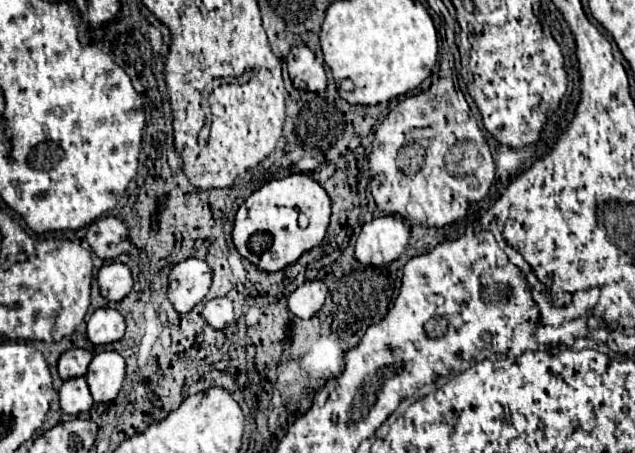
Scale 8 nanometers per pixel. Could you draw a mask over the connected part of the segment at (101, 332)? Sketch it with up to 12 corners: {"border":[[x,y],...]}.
{"border":[[113,306],[97,308],[87,320],[93,344],[113,344],[125,320]]}

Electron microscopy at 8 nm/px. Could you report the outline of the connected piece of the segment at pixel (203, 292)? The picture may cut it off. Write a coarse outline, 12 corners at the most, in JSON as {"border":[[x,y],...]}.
{"border":[[199,258],[173,266],[167,296],[179,314],[209,292],[211,268]]}

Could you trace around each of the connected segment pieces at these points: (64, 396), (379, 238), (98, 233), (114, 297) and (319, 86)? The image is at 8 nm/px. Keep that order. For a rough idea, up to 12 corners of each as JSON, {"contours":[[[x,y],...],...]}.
{"contours":[[[85,378],[59,388],[63,414],[77,416],[93,406]],[[395,216],[361,228],[355,258],[387,266],[409,244],[409,230]],[[113,216],[87,228],[91,250],[101,260],[131,248],[127,226]],[[125,264],[103,266],[97,274],[101,296],[121,302],[133,288]],[[307,46],[291,48],[287,70],[295,88],[323,92],[325,70]]]}

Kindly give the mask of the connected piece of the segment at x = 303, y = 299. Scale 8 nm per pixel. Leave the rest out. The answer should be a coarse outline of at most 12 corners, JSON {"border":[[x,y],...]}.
{"border":[[311,280],[291,292],[287,306],[307,320],[321,310],[327,286]]}

